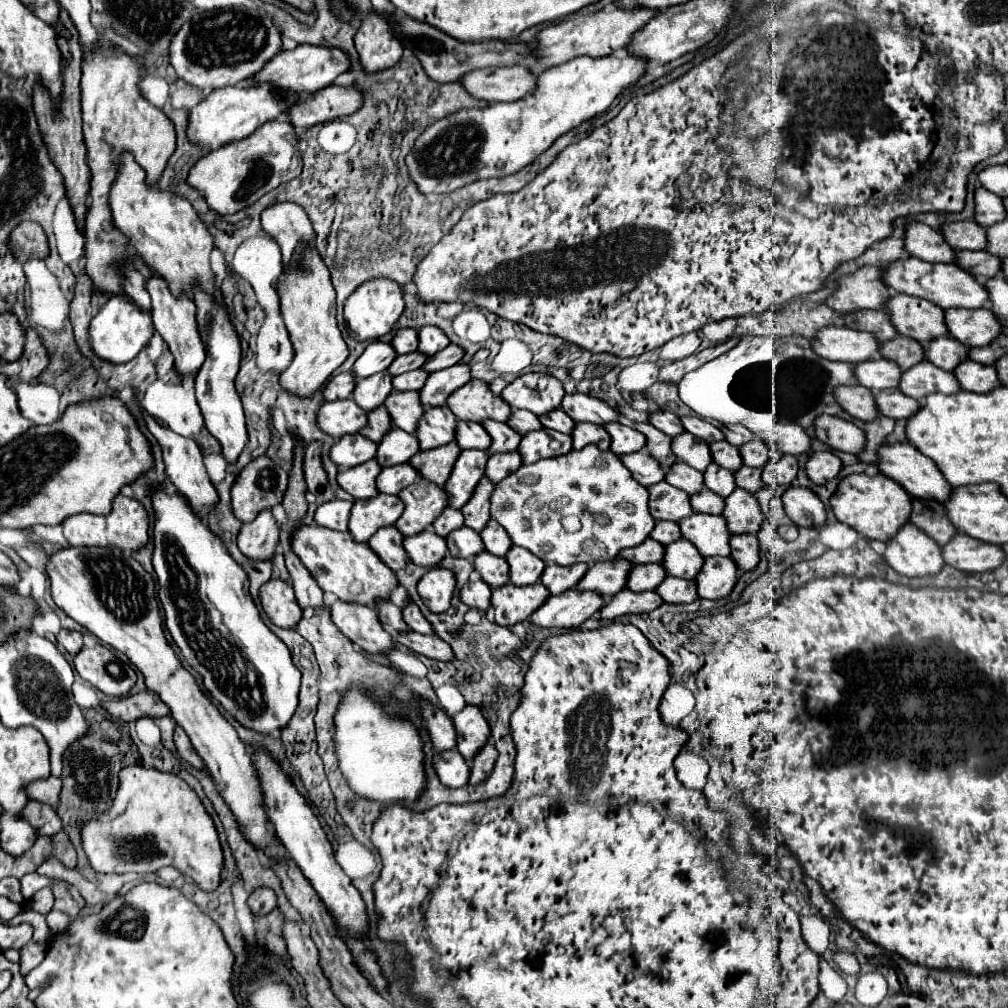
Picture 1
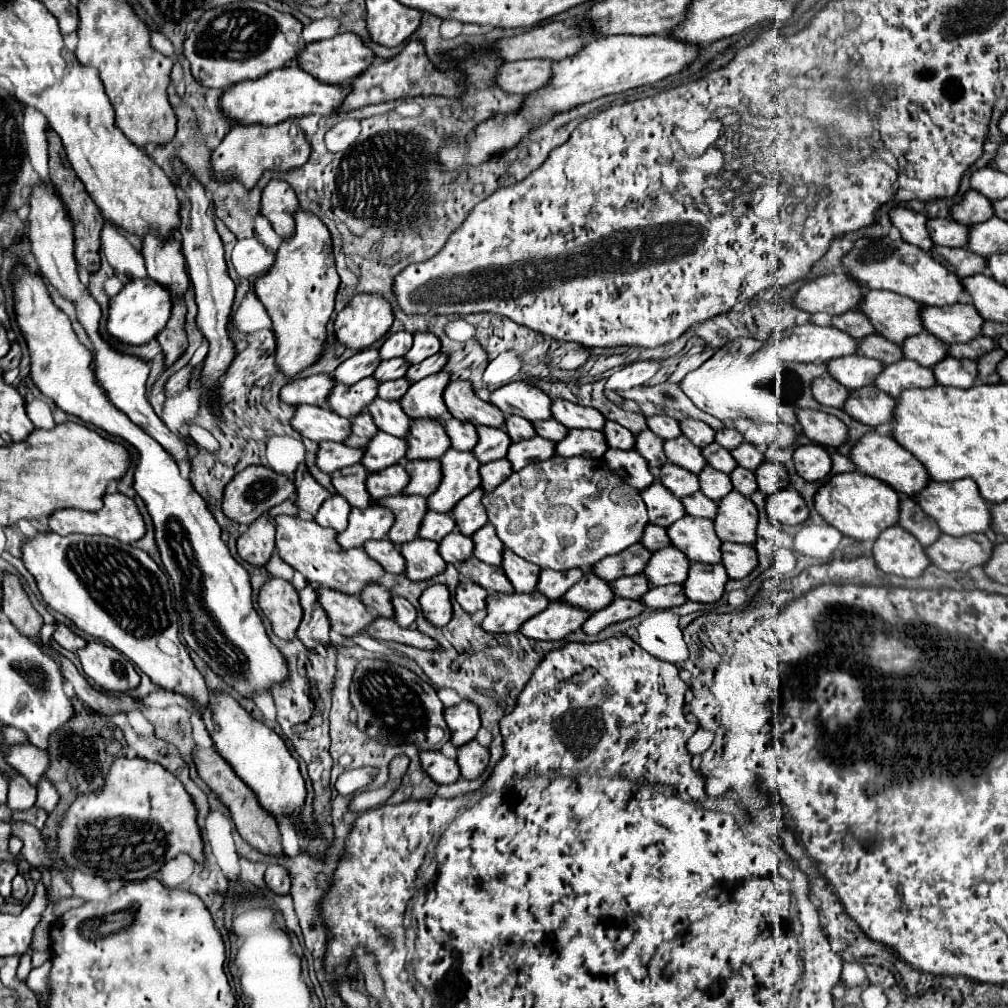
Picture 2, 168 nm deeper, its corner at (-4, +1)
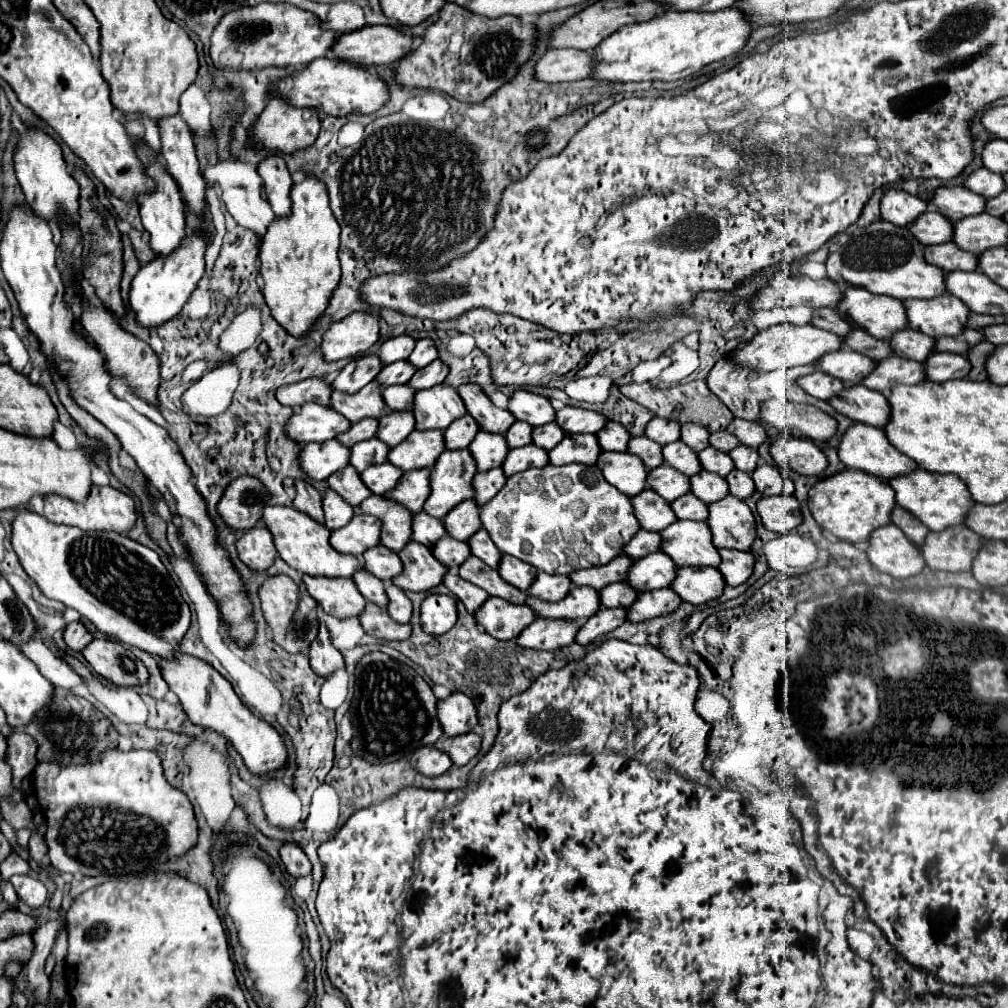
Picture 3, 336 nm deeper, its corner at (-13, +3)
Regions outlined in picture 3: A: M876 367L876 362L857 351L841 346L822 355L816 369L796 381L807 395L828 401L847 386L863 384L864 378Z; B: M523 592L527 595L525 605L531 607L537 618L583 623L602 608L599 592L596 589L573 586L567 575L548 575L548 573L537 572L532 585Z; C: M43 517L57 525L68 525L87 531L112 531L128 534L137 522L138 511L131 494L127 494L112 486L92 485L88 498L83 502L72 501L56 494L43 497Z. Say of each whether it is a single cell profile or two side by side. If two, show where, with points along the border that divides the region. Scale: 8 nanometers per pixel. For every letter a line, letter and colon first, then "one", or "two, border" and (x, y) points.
A: two, border (816, 369), (818, 368), (835, 376), (846, 386)
B: two, border (572, 585), (559, 600), (549, 601), (536, 596), (527, 596)
C: one

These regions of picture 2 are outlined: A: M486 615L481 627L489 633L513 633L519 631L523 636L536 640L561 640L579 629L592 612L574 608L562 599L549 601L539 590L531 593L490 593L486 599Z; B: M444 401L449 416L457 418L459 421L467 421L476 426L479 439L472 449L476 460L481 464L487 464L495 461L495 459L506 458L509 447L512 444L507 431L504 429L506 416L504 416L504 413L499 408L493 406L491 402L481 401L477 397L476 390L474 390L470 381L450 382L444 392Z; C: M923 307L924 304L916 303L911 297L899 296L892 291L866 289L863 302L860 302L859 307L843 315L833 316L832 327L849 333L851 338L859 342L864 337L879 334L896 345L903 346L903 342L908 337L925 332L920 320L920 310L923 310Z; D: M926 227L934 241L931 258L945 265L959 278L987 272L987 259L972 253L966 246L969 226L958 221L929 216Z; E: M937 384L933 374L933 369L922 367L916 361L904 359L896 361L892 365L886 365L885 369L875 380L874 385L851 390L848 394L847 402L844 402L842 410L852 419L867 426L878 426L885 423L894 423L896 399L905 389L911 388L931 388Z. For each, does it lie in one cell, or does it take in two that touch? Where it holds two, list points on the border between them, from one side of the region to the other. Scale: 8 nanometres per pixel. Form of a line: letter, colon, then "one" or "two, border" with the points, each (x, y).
A: two, border (550, 602), (544, 609), (531, 616), (519, 630)
B: two, border (476, 426), (487, 424), (492, 427), (501, 426), (503, 428)
C: two, border (858, 307), (868, 318), (876, 333)
D: two, border (934, 246), (950, 246), (966, 246)
E: two, border (875, 384), (885, 392), (895, 400)

